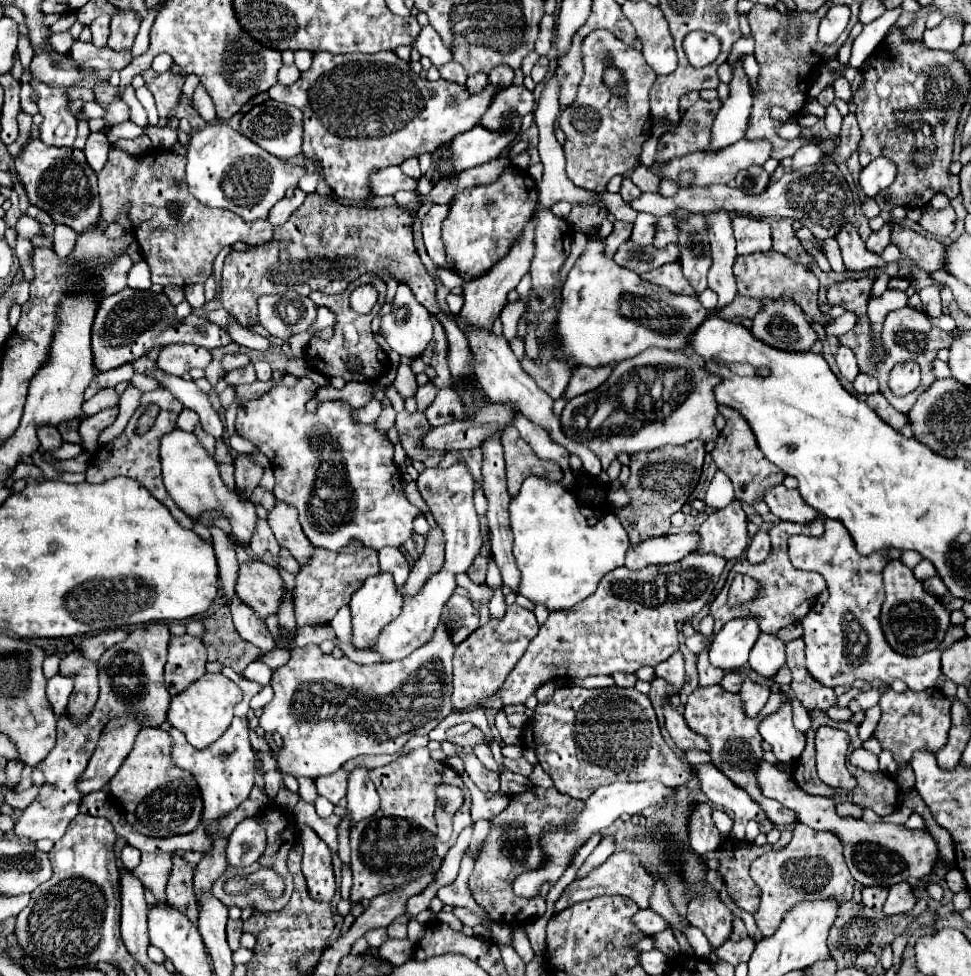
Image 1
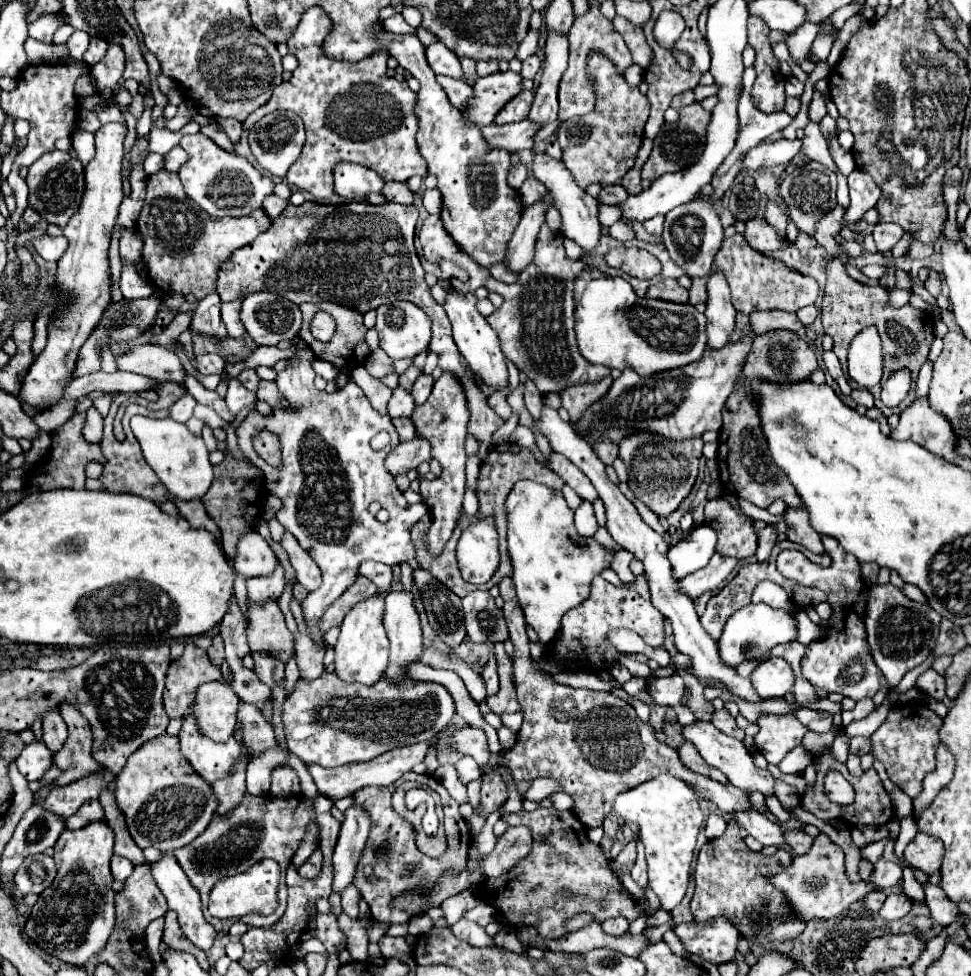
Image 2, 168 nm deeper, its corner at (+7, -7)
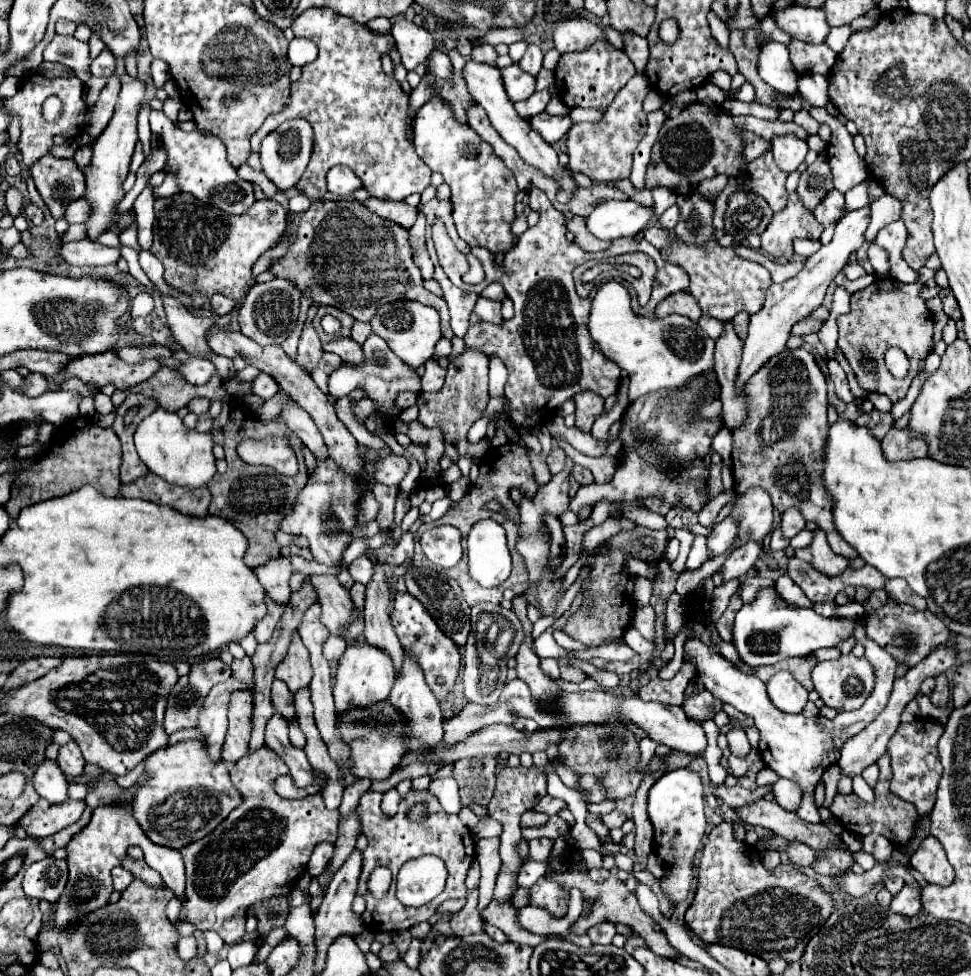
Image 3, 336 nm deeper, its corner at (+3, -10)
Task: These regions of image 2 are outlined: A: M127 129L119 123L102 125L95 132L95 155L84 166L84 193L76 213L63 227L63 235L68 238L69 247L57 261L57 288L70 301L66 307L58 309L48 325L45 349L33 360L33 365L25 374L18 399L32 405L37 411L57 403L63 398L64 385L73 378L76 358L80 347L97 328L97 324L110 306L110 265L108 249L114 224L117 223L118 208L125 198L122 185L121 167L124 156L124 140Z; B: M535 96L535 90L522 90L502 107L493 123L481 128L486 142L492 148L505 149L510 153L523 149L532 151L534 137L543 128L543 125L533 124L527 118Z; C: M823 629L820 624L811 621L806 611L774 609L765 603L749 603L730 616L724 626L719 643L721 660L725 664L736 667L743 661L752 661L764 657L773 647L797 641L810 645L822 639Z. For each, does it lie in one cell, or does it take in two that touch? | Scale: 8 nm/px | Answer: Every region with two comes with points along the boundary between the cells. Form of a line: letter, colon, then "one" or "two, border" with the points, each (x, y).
A: one
B: two, border (527, 118), (503, 124), (493, 123)
C: two, border (795, 611), (796, 626), (797, 640)

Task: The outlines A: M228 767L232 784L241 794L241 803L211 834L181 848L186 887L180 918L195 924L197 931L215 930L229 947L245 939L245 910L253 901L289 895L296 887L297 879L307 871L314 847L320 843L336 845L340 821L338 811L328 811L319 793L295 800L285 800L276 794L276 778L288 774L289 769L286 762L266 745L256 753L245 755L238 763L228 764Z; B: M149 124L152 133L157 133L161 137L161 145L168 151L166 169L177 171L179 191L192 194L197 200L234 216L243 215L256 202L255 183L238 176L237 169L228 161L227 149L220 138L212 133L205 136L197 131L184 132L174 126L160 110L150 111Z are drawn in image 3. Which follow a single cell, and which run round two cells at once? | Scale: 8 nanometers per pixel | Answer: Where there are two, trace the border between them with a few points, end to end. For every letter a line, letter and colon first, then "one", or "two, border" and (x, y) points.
A: one
B: one

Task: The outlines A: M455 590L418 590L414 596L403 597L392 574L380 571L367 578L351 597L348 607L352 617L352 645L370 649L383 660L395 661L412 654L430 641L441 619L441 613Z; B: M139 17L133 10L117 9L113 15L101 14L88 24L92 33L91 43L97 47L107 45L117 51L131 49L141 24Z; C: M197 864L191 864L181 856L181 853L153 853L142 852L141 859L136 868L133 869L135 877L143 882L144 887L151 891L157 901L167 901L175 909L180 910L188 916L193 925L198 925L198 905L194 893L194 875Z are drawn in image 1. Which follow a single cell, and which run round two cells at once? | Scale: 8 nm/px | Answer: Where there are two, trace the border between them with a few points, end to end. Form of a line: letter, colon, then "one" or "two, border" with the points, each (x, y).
A: two, border (404, 597), (400, 611), (378, 633), (376, 640), (370, 648)
B: two, border (112, 15), (109, 21), (107, 44)
C: two, border (172, 853), (170, 874), (165, 886), (166, 900)

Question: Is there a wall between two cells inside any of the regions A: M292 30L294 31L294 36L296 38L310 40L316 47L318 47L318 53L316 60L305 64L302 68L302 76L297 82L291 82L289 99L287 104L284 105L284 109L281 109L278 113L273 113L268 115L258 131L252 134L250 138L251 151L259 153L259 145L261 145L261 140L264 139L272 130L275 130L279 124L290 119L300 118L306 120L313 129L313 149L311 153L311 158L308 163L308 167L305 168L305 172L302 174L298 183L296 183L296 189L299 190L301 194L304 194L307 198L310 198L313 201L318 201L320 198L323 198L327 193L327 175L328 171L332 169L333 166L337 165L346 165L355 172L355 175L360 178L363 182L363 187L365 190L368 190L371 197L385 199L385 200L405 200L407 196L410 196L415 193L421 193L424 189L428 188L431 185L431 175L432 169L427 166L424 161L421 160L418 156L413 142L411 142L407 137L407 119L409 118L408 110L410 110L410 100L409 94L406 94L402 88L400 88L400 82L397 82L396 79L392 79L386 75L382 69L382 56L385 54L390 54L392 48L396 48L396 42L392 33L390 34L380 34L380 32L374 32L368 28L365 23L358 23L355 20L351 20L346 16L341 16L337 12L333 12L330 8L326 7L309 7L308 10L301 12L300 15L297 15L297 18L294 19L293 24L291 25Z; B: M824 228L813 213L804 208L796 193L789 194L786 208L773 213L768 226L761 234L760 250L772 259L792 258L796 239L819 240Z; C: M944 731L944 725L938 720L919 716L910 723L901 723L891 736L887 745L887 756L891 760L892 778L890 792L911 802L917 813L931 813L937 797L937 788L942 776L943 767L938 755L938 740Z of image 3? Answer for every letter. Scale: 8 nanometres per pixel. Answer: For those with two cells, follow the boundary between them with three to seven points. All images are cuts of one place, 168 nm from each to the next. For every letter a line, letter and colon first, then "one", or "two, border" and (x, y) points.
A: one
B: one
C: one

